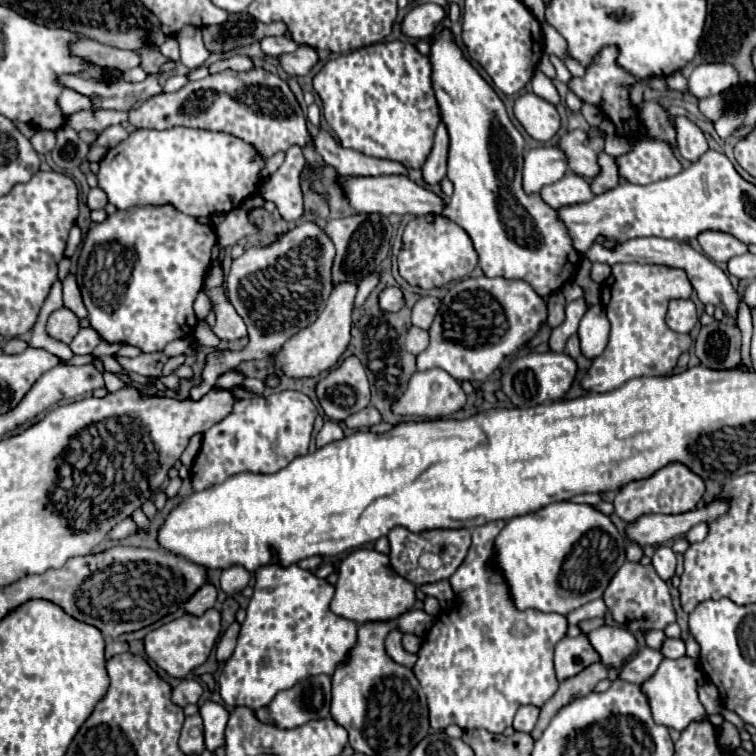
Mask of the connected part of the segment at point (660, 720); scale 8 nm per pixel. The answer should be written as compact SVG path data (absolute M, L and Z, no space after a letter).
M682 656L676 660L668 660L664 658L660 662L660 668L654 672L654 676L650 676L644 684L640 684L644 696L648 698L652 716L656 724L674 728L674 730L684 730L692 720L710 720L714 726L722 726L724 718L718 716L708 716L698 700L698 692L696 692L696 682L702 676L702 668L700 662L690 658L690 656Z

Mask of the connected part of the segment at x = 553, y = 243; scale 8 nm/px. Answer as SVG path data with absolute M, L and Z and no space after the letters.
M442 28L434 34L430 44L430 64L432 64L432 86L440 106L440 116L448 128L450 148L448 148L448 178L454 184L454 194L444 208L442 216L456 222L470 236L474 250L480 258L480 268L486 276L502 276L528 282L542 298L548 298L554 290L560 290L568 282L580 264L580 254L572 248L572 240L558 220L554 208L550 208L540 196L528 196L522 190L522 154L524 138L514 128L508 118L506 106L494 88L476 72L476 68L466 60L450 28Z

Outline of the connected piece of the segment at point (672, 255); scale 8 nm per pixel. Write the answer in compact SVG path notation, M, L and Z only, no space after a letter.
M632 238L620 244L616 252L608 252L608 248L600 248L600 244L594 244L588 250L588 260L590 262L602 262L608 266L614 266L618 262L640 262L640 264L664 264L664 266L674 266L674 268L684 268L688 274L690 284L698 292L698 298L702 304L716 304L722 306L722 310L736 320L736 308L738 308L738 292L732 288L728 276L724 270L720 270L708 256L698 254L690 244L686 242L676 242L676 240L666 240L666 238Z

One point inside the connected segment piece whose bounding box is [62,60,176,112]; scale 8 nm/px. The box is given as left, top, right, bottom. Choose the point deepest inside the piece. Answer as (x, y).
(122, 96)

